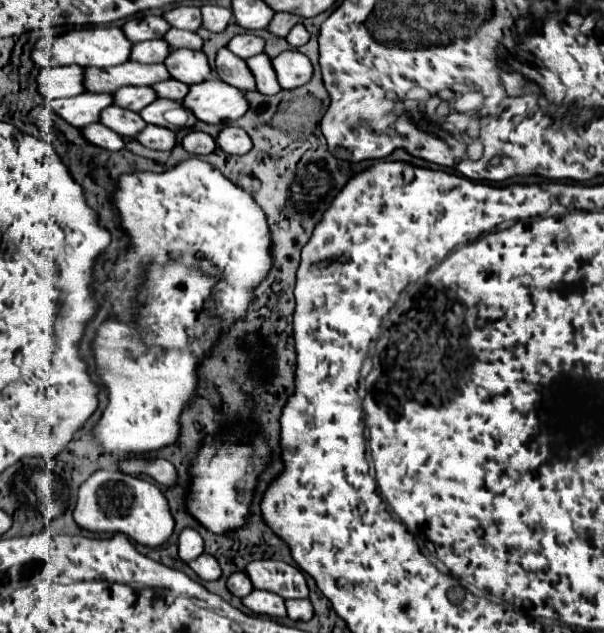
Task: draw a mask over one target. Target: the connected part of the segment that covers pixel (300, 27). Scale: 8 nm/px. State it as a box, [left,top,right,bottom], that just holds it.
[287,23,309,47]

